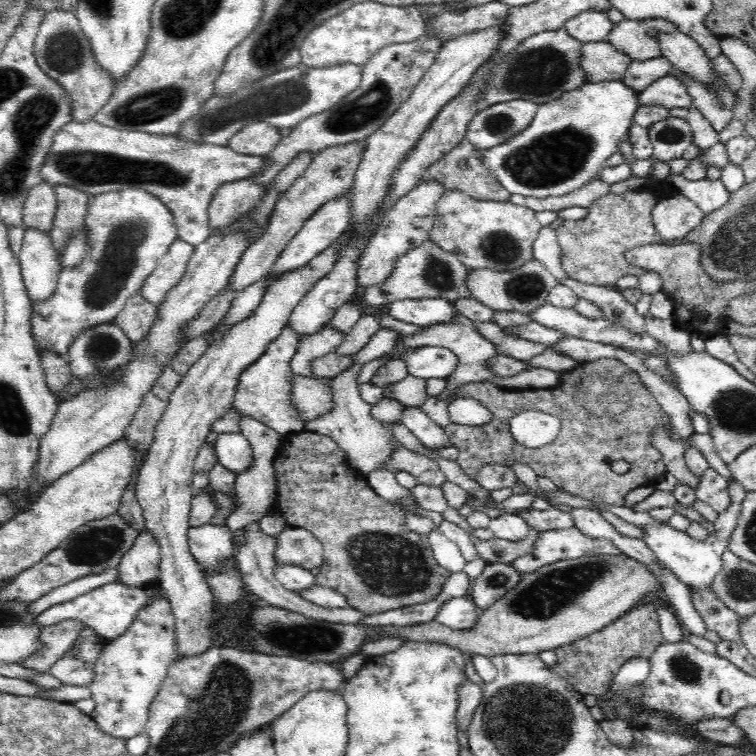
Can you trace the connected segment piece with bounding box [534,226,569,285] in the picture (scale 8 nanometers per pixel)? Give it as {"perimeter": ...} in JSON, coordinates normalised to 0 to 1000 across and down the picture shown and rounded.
{"perimeter":[[[730,299],[716,302],[712,315],[706,317],[706,343],[717,347],[730,366],[738,374],[747,377],[753,368],[742,349],[742,329],[737,317],[737,308]]]}

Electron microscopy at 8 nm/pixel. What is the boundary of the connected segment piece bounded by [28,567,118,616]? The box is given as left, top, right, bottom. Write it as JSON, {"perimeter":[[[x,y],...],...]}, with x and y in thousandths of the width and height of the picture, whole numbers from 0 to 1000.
{"perimeter":[[[155,750],[146,751],[135,759],[119,759],[111,762],[111,765],[103,765],[85,772],[85,775],[77,775],[71,780],[66,780],[63,786],[45,794],[40,798],[37,806],[45,811],[45,813],[54,813],[58,807],[71,802],[71,799],[79,799],[81,796],[90,796],[98,794],[102,788],[108,788],[115,783],[122,783],[126,778],[131,775],[138,775],[138,772],[151,771],[155,766]]]}

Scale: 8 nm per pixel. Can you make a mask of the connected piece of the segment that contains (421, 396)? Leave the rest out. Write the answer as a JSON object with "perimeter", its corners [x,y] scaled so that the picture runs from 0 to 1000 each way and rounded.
{"perimeter":[[[540,495],[534,503],[507,511],[507,524],[526,529],[536,538],[558,537],[565,528],[565,504]]]}

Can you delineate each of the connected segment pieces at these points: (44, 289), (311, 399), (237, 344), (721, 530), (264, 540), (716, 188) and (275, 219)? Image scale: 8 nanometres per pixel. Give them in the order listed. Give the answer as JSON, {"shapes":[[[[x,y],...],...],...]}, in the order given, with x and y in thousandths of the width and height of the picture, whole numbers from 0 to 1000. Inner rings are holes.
{"shapes":[[[[34,299],[32,302],[32,320],[22,339],[34,386],[44,402],[48,402],[63,397],[71,389],[83,354],[65,307]]],[[[389,493],[385,497],[388,540],[396,553],[405,560],[434,548],[442,537],[437,499],[402,497]]],[[[456,306],[433,331],[407,347],[407,352],[370,362],[354,373],[340,409],[327,422],[303,434],[291,452],[276,458],[225,520],[224,533],[208,558],[204,579],[184,619],[180,659],[189,672],[193,698],[212,721],[212,759],[209,771],[230,811],[230,837],[234,844],[235,869],[261,866],[280,854],[278,825],[283,808],[283,787],[249,720],[250,677],[253,676],[257,611],[265,590],[272,585],[286,554],[303,545],[310,532],[316,500],[328,484],[344,474],[360,450],[365,450],[381,421],[402,389],[444,353],[451,329],[464,317]]],[[[972,635],[964,638],[963,642],[966,657],[968,657],[968,664],[963,669],[963,675],[958,675],[954,681],[947,685],[944,690],[946,706],[938,708],[931,714],[923,714],[913,709],[909,702],[899,702],[889,698],[885,693],[874,690],[874,693],[860,693],[854,698],[847,698],[852,702],[849,713],[852,717],[862,726],[862,730],[873,739],[893,761],[899,770],[903,770],[915,780],[934,780],[934,778],[940,778],[942,769],[944,763],[955,754],[956,749],[956,733],[962,726],[963,716],[968,709],[970,701],[972,700],[976,683],[979,683],[980,664],[984,661],[988,649]]],[[[333,690],[331,696],[323,698],[325,702],[325,717],[317,722],[311,729],[310,737],[316,746],[316,758],[327,775],[327,782],[329,786],[336,786],[341,788],[344,794],[360,799],[360,802],[366,802],[370,804],[377,804],[394,810],[407,817],[414,817],[415,820],[427,820],[431,823],[452,824],[452,825],[471,825],[484,817],[487,812],[459,800],[455,804],[431,804],[419,799],[415,799],[394,787],[394,784],[386,783],[380,778],[376,778],[369,767],[362,761],[362,749],[365,749],[365,742],[362,738],[362,731],[365,728],[366,709],[357,709],[356,706],[349,706],[340,690]]],[[[885,230],[877,239],[889,246],[889,255],[907,259],[931,284],[940,283],[964,267],[966,255],[952,237],[914,239],[905,231]]],[[[478,184],[471,188],[460,188],[460,190],[434,193],[414,206],[402,230],[398,230],[392,241],[388,241],[386,246],[369,259],[365,275],[357,287],[354,306],[344,317],[331,324],[331,328],[317,340],[317,349],[312,352],[304,368],[304,376],[300,377],[304,385],[313,389],[351,368],[361,357],[365,341],[370,340],[384,317],[392,313],[413,283],[417,283],[417,279],[422,278],[423,272],[429,272],[431,267],[451,261],[466,250],[481,197],[481,184]]]]}

